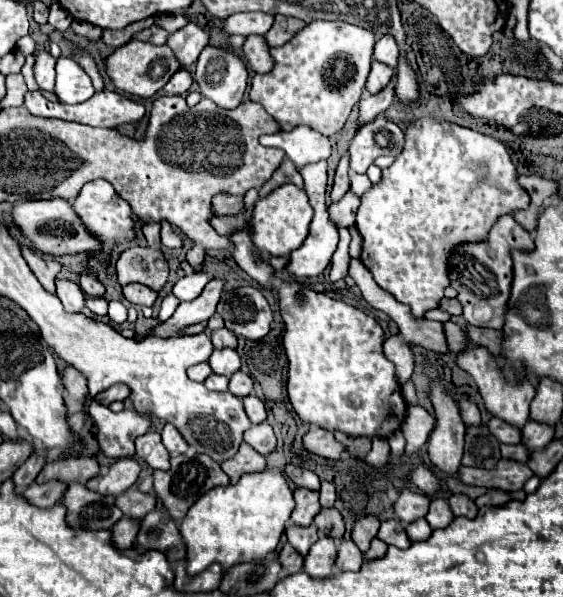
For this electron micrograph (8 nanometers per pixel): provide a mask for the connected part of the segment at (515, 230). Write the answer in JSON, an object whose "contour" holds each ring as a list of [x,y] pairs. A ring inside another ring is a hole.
{"contour":[[[504,214],[494,222],[484,240],[460,244],[450,254],[448,260],[450,286],[458,290],[456,298],[464,308],[464,316],[468,316],[468,322],[472,322],[474,326],[488,326],[500,330],[504,324],[504,310],[512,282],[512,258],[510,258],[512,248],[532,250],[534,242],[528,230],[524,230],[512,216]]]}

